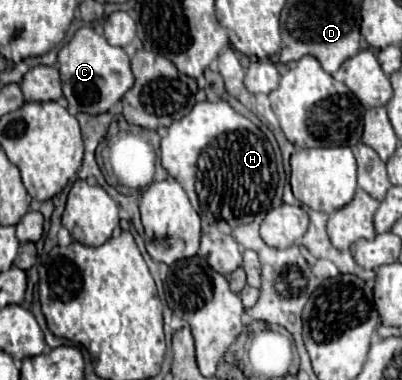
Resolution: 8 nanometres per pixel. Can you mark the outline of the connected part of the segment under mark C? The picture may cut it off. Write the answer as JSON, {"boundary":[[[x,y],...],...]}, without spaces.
{"boundary":[[[79,28],[73,40],[59,52],[59,72],[63,80],[63,96],[69,102],[69,112],[103,114],[113,104],[117,104],[123,94],[133,86],[133,74],[129,66],[129,56],[123,48],[111,46],[93,28]]]}

